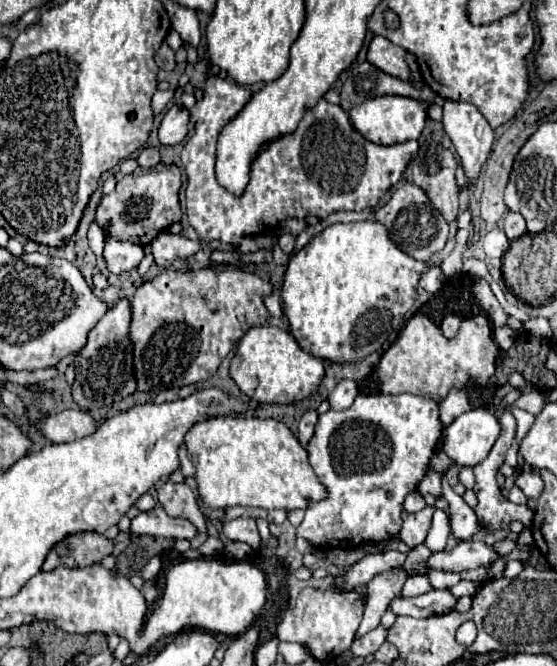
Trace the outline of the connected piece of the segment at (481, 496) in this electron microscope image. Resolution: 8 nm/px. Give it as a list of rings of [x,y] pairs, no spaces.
[[[504,415],[504,417],[500,417],[500,427],[502,427],[502,431],[500,431],[500,437],[498,437],[498,441],[494,443],[492,451],[488,453],[488,457],[486,457],[482,463],[478,463],[478,465],[474,467],[474,475],[476,475],[474,493],[476,493],[476,499],[478,499],[478,505],[474,507],[474,513],[476,513],[476,517],[478,517],[480,529],[486,531],[486,533],[494,533],[494,531],[498,531],[498,529],[508,529],[508,525],[510,525],[512,521],[516,521],[516,519],[522,521],[526,527],[530,527],[534,515],[534,513],[528,509],[527,505],[516,505],[516,503],[508,501],[508,499],[502,495],[502,491],[500,491],[500,487],[498,487],[498,483],[496,483],[496,473],[498,473],[500,465],[504,463],[506,451],[508,451],[508,447],[512,445],[512,439],[514,439],[514,433],[516,433],[516,419]]]

